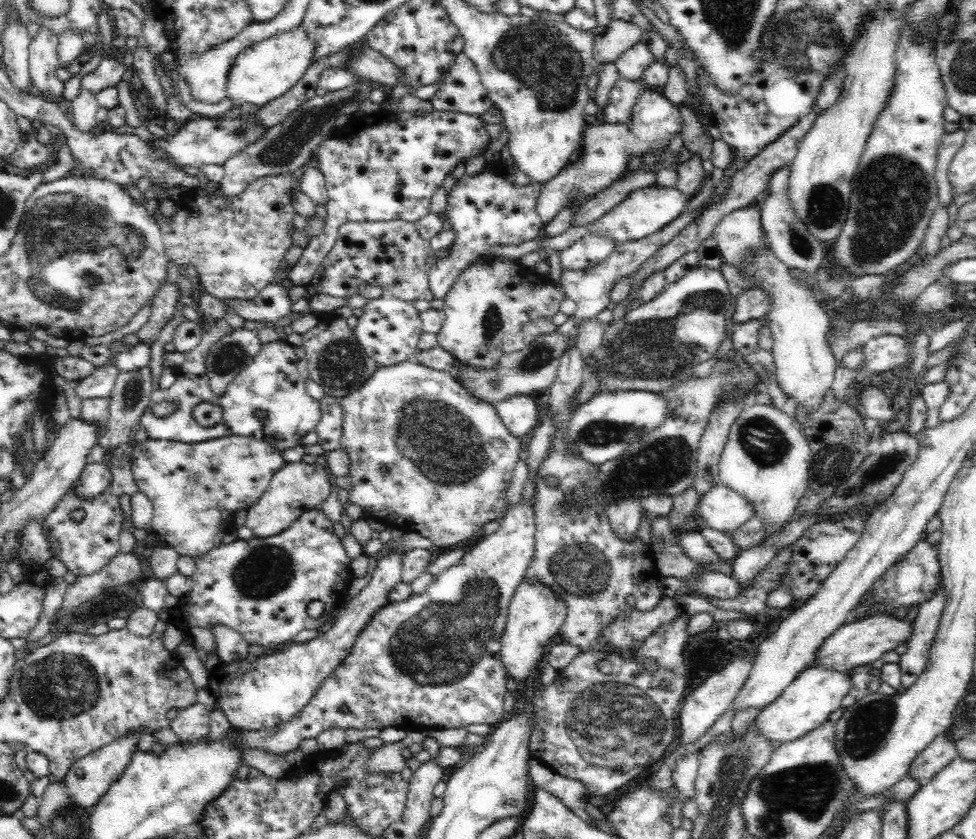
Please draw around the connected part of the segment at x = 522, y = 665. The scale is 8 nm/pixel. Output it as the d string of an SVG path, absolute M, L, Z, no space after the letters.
M524 580L518 585L508 610L504 630L500 634L499 662L504 665L508 678L524 682L536 672L544 648L556 639L557 632L566 618L566 612L566 604L554 595L554 591L546 589L546 585Z

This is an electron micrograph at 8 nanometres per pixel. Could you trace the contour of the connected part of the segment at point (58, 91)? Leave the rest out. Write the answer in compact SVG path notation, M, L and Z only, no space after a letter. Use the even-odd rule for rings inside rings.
M40 28L38 35L29 44L30 84L40 91L40 96L47 99L60 97L64 88L64 82L54 75L54 70L60 66L56 46L56 35L44 28Z

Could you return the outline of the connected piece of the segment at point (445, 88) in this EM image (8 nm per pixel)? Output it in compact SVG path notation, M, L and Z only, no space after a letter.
M463 52L437 84L439 89L430 100L434 111L459 112L478 118L493 105L477 66Z

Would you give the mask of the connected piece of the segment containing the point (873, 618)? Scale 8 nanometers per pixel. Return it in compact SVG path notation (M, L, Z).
M875 613L856 621L845 622L820 645L815 664L848 672L860 664L870 664L886 652L895 650L900 644L908 642L912 633L913 620L910 623L904 618L897 618L893 613Z

